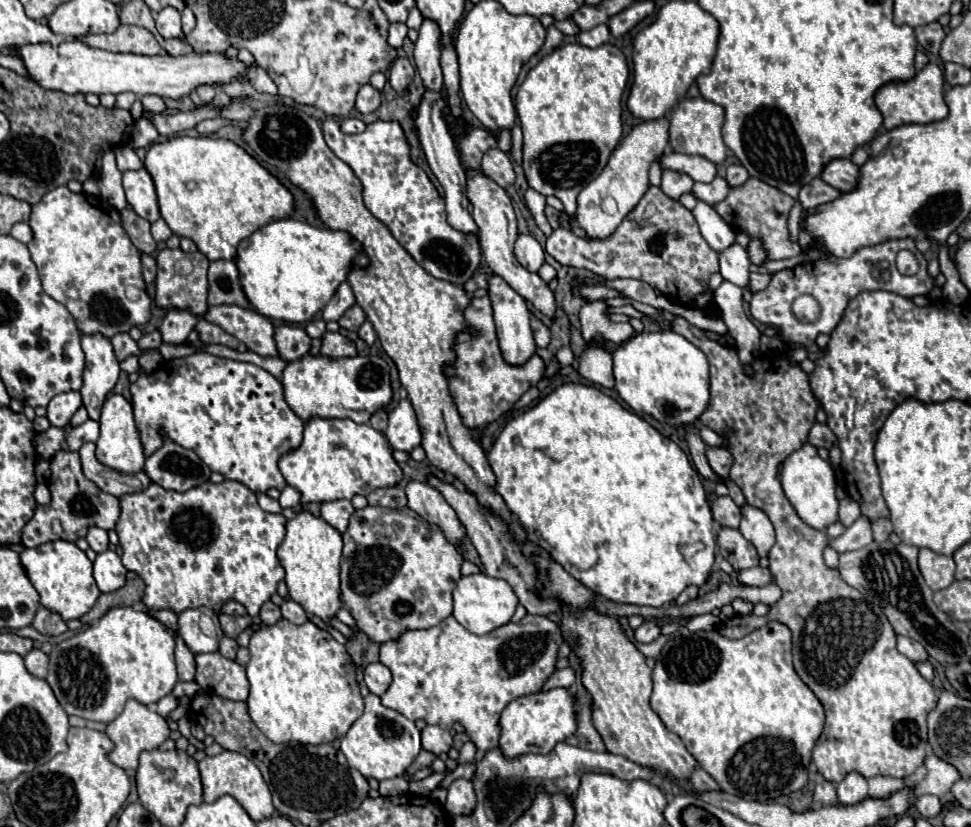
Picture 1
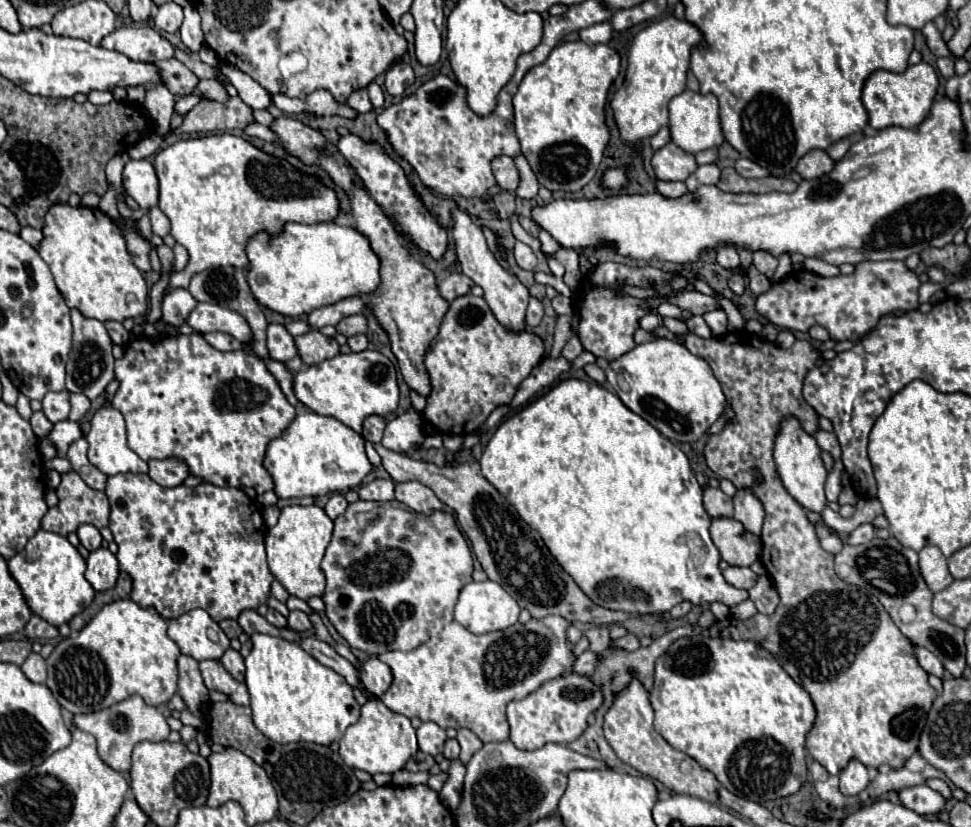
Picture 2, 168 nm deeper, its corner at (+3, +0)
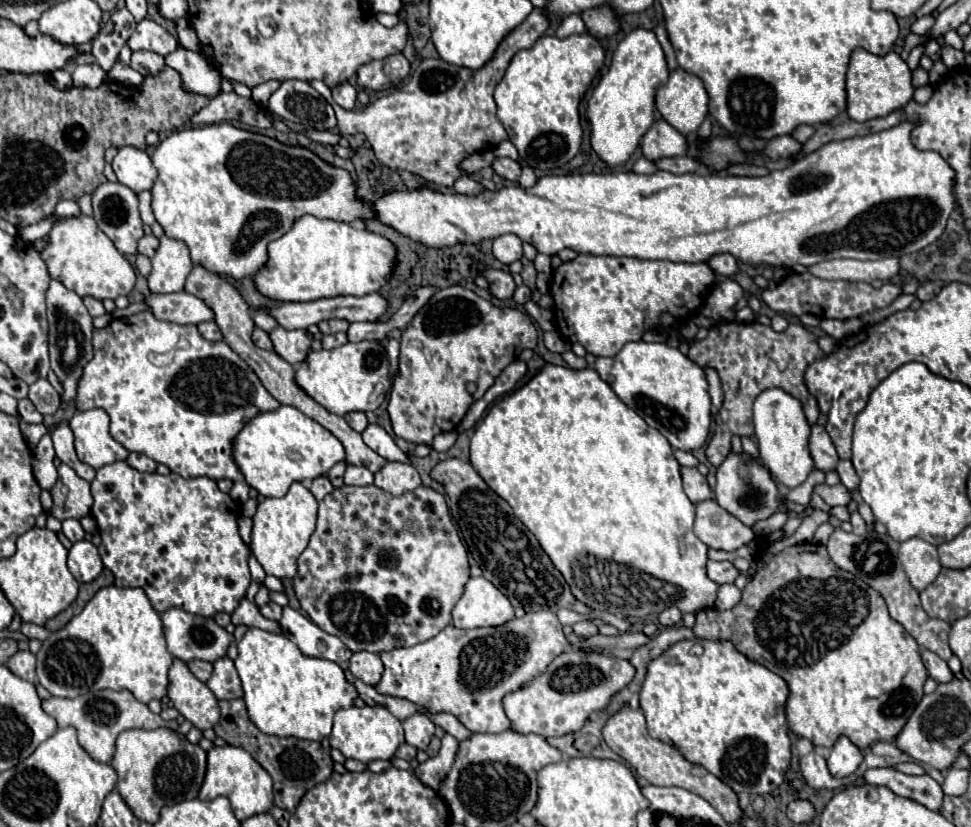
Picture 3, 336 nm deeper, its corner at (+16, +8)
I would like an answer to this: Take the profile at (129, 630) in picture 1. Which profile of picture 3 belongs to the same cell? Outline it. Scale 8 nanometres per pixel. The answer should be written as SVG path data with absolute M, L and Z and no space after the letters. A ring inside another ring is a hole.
M110 585L110 587L102 587L86 603L80 615L72 617L70 623L66 623L62 629L50 633L50 637L40 647L36 661L38 661L36 663L38 683L44 689L48 689L54 697L74 699L100 689L114 689L114 691L128 689L138 701L148 703L152 699L160 699L166 695L166 685L168 685L166 673L168 667L172 665L172 655L166 649L160 615L150 605L146 593L138 587L120 589L116 585Z

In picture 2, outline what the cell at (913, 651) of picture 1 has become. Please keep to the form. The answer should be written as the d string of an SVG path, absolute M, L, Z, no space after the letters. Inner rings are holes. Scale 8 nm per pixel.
M917 647L917 651L915 651L915 657L917 657L917 661L919 661L919 665L927 671L927 673L931 673L931 675L937 675L937 677L943 677L943 673L945 673L945 667L943 667L943 663L929 651L929 649L925 649L925 647Z

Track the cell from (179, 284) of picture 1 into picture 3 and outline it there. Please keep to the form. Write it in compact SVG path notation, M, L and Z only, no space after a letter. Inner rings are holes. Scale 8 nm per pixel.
M144 235L144 237L140 239L140 243L138 243L138 253L146 255L146 257L152 257L152 255L156 253L158 245L160 245L160 241L158 241L154 235Z

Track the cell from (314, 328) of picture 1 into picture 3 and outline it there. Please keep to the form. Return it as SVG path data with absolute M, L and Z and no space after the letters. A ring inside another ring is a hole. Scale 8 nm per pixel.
M254 311L252 313L252 317L254 317L254 323L256 323L256 327L260 327L260 329L264 329L264 331L272 331L272 329L276 329L278 327L278 321L272 317L272 315L268 315L268 313L264 313L264 311Z

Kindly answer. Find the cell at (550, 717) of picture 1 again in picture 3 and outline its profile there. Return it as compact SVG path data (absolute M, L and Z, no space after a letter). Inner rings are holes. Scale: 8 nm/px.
M566 651L558 655L550 665L548 671L526 683L524 687L508 693L504 697L504 711L506 717L512 723L512 731L528 735L536 733L542 737L552 737L552 735L566 735L578 731L584 721L588 719L590 713L600 711L608 705L610 697L620 691L624 685L628 685L634 677L634 667L626 659L610 659L604 653L586 653L586 651Z

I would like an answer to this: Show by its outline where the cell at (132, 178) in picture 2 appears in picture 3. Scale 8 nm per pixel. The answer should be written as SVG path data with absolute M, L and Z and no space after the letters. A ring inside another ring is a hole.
M120 147L112 159L112 169L118 181L134 193L148 191L156 179L156 167L152 165L148 153L136 147Z

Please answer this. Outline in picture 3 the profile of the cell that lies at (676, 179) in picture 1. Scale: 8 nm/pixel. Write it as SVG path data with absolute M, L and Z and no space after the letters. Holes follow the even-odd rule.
M660 119L642 137L640 149L648 161L656 163L666 157L684 157L688 153L688 143L684 135L680 135L672 125Z

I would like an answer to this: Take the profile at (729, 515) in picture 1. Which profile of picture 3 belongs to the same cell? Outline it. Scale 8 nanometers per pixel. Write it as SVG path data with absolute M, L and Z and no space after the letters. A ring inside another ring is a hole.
M682 467L682 481L684 481L684 493L692 503L702 503L708 499L714 499L714 491L710 489L704 475L700 475L694 467Z

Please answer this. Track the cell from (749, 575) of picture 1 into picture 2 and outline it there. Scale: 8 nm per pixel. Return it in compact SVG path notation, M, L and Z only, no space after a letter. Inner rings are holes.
M727 567L723 571L723 577L729 585L737 589L751 589L757 581L757 575L749 567Z

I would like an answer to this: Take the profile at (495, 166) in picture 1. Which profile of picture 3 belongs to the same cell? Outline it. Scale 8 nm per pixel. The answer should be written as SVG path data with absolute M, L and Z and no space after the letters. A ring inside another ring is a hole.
M496 157L492 161L492 169L494 169L494 173L498 173L500 177L504 177L508 181L518 181L518 177L520 177L520 163L516 163L508 157Z

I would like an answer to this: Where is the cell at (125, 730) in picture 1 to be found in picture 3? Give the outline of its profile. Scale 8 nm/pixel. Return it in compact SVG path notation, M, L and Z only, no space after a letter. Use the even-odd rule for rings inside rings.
M96 691L96 693L88 693L88 695L80 695L76 699L56 699L50 697L48 701L42 701L44 711L56 719L58 727L68 727L72 725L78 731L78 743L86 749L86 753L100 761L100 763L108 763L114 757L116 751L116 737L132 727L140 727L140 729L158 729L158 727L168 727L176 730L179 724L176 720L162 721L160 715L152 713L148 709L148 705L140 703L130 691Z

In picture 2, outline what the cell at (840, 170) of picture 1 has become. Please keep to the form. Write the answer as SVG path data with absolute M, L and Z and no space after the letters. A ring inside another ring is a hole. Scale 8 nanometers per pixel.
M809 151L809 155L805 155L797 161L795 171L803 179L815 179L815 177L829 173L833 169L833 163L835 161L825 151Z

